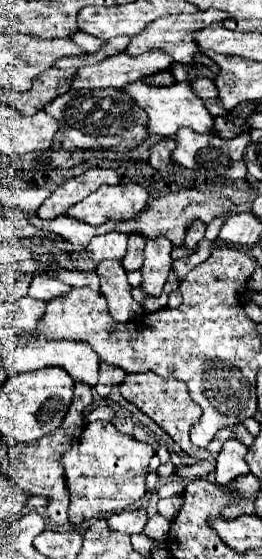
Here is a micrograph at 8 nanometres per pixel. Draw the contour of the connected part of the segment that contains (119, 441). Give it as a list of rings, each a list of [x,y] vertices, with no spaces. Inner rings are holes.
[[[92,422],[84,428],[80,442],[76,446],[72,446],[64,456],[62,456],[62,466],[64,466],[64,478],[66,478],[66,486],[70,492],[70,522],[72,524],[82,524],[84,520],[90,518],[100,518],[106,516],[110,512],[116,510],[124,510],[130,504],[134,504],[136,500],[140,500],[146,494],[146,468],[150,458],[154,456],[152,446],[138,442],[122,432],[116,430],[116,426],[112,422]]]

